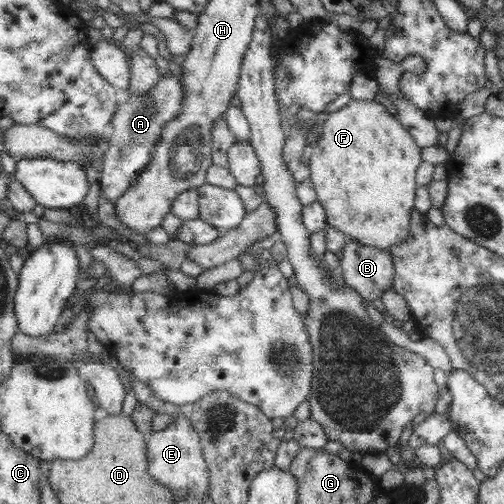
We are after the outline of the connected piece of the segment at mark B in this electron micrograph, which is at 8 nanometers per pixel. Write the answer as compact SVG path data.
M348 239L341 252L338 270L347 289L359 293L361 300L372 302L392 287L392 256L388 250L364 246Z

